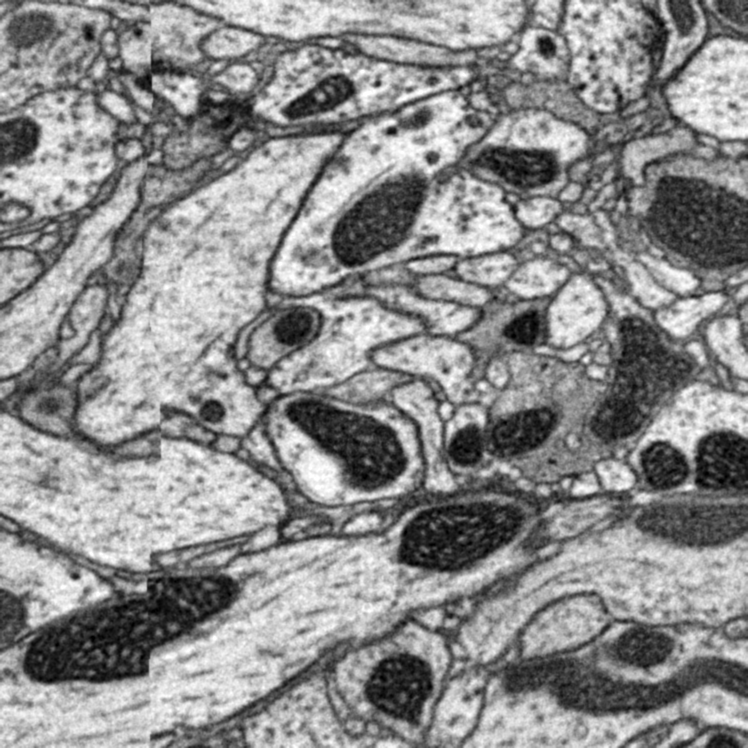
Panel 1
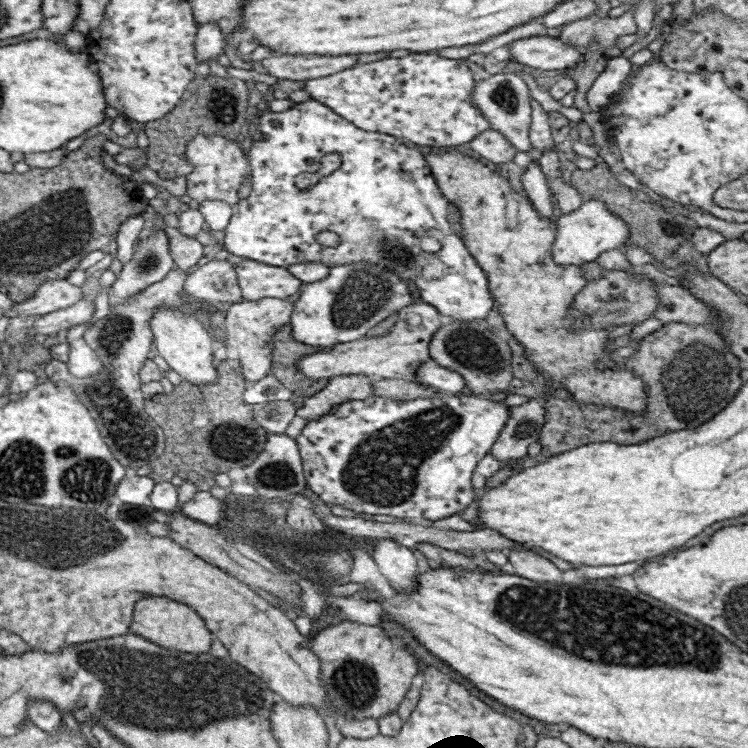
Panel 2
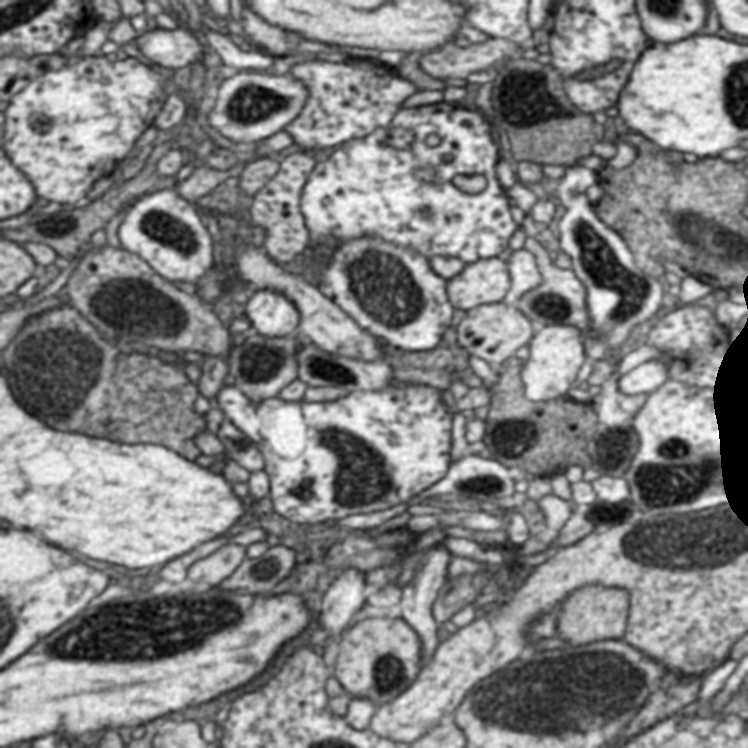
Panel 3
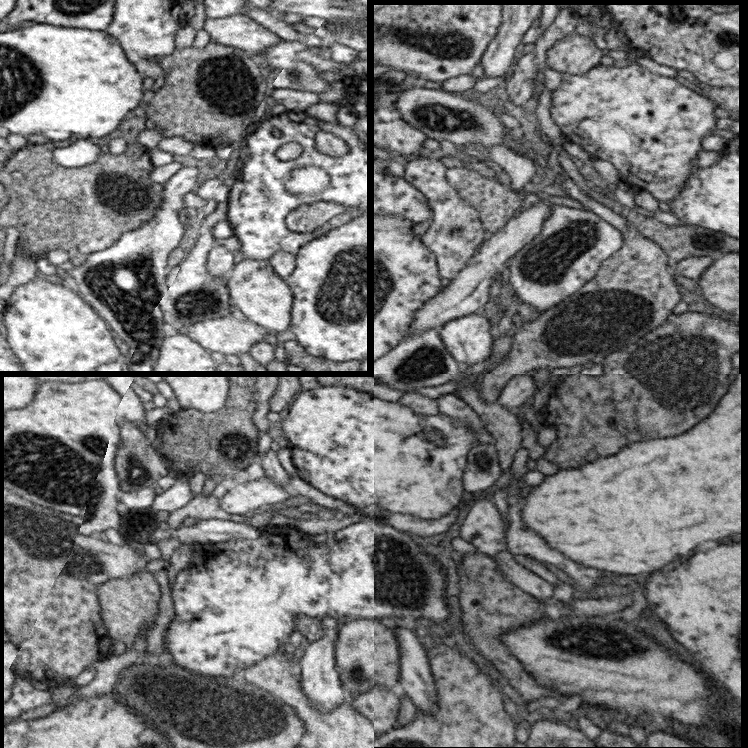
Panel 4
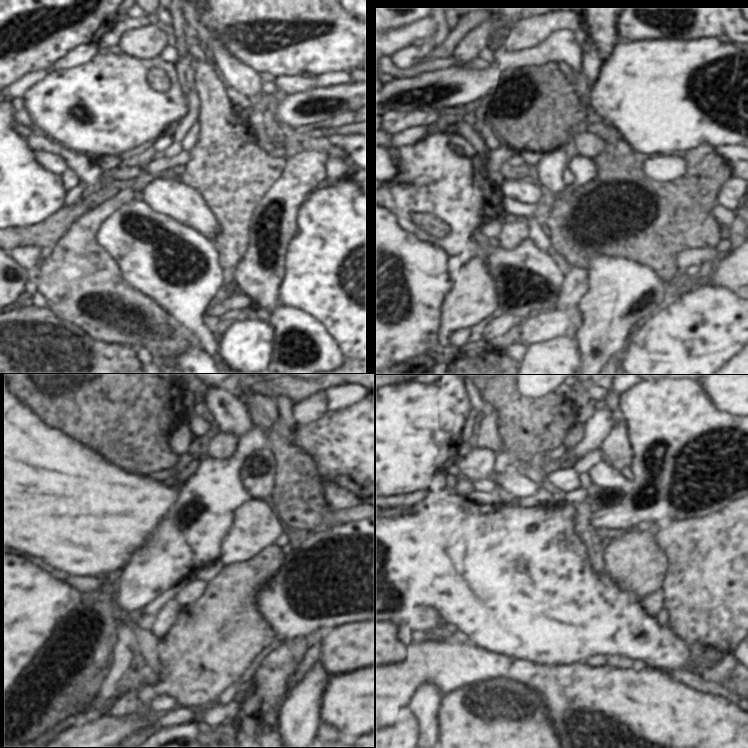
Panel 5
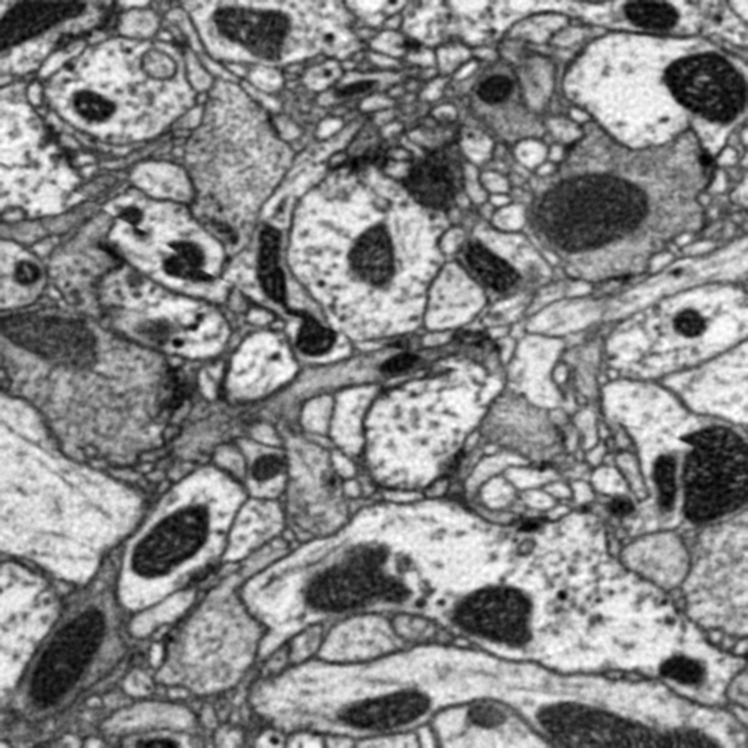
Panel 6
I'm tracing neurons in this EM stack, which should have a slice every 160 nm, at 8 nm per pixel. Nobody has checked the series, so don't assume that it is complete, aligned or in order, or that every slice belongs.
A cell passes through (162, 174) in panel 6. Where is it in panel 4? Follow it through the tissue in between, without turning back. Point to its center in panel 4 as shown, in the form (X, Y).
(470, 290)

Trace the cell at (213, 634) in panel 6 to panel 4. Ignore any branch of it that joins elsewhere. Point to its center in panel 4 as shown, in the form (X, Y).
(491, 606)

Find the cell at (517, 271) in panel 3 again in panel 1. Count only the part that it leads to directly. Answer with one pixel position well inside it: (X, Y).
(538, 279)

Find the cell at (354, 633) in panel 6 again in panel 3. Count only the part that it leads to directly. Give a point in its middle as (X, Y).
(379, 658)

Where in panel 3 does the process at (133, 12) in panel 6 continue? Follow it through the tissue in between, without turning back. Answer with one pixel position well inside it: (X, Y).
(175, 49)

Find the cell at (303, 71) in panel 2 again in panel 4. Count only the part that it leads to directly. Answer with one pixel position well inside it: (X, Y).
(240, 31)

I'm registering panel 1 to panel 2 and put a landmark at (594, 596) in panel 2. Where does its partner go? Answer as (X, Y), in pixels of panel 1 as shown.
(153, 586)

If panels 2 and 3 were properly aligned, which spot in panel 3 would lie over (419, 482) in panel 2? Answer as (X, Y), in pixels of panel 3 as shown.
(328, 482)

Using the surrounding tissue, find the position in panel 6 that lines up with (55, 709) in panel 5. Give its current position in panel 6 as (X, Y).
(62, 707)

